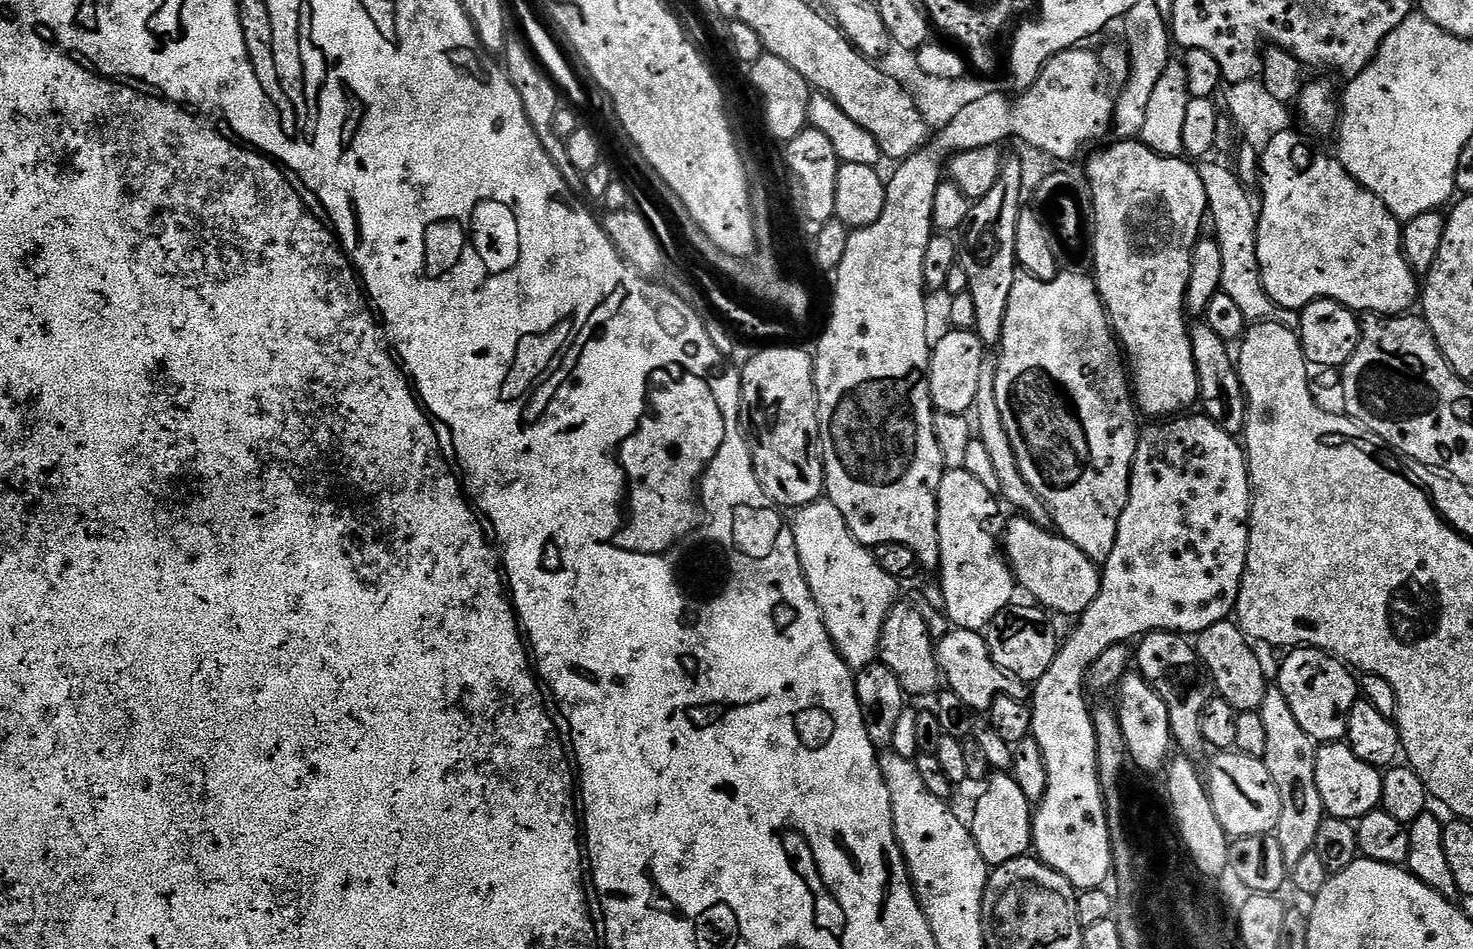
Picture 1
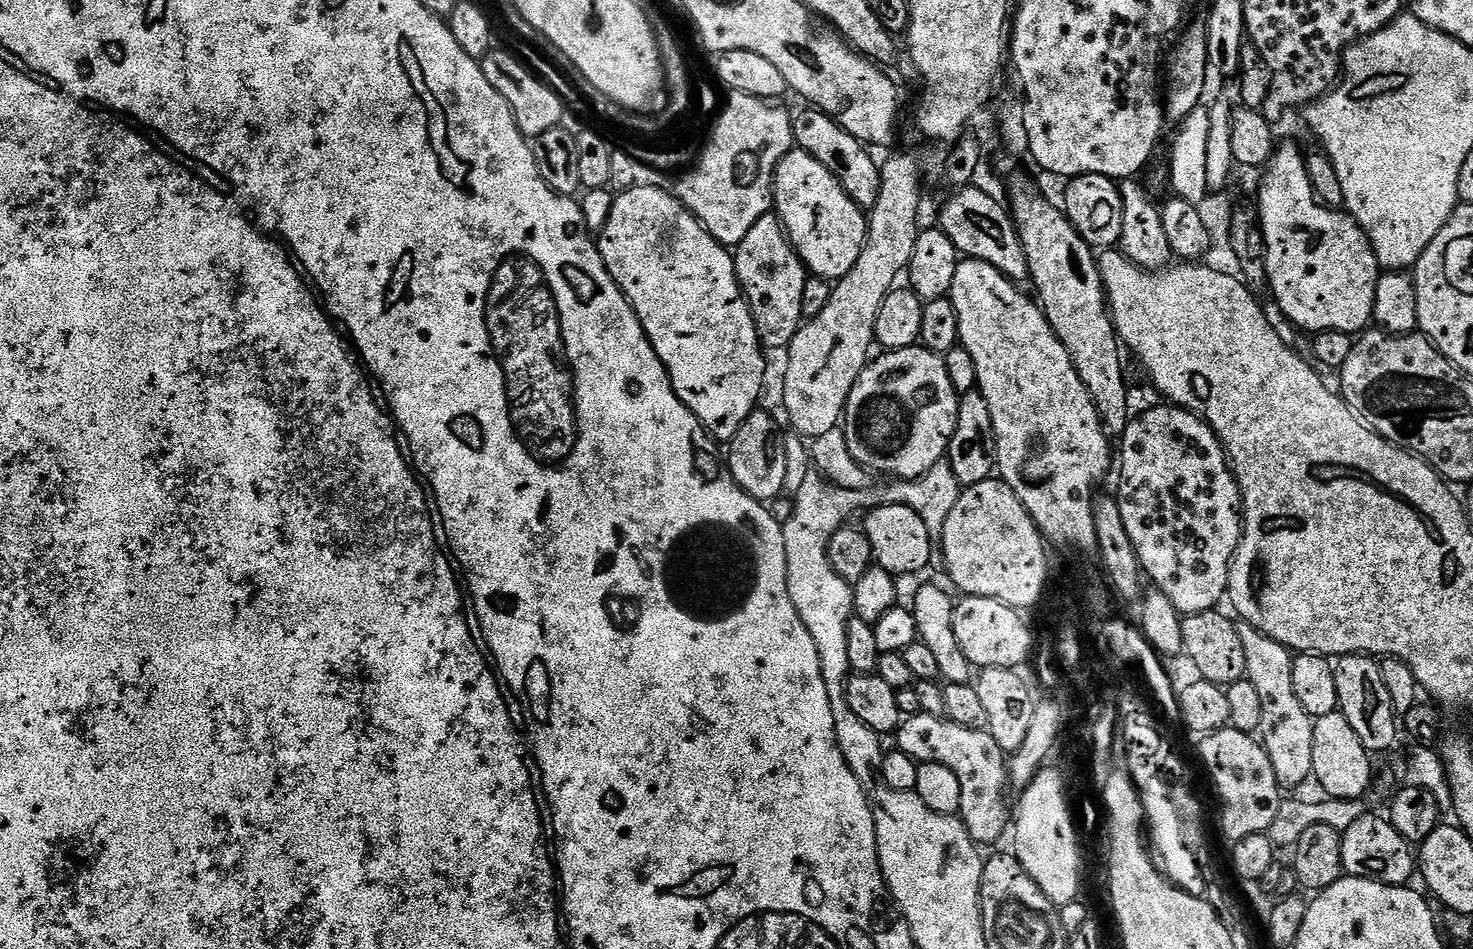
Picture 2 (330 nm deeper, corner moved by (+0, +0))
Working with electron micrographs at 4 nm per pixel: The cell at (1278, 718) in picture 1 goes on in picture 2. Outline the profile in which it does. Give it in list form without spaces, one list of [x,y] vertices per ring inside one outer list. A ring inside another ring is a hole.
[[[1240,622],[1236,624],[1236,629],[1246,654],[1246,678],[1254,690],[1258,690],[1258,698],[1262,702],[1258,739],[1270,758],[1270,766],[1274,766],[1276,781],[1280,783],[1281,789],[1296,788],[1312,776],[1314,717],[1302,710],[1302,702],[1298,702],[1298,694],[1294,694],[1293,653],[1254,626]]]

